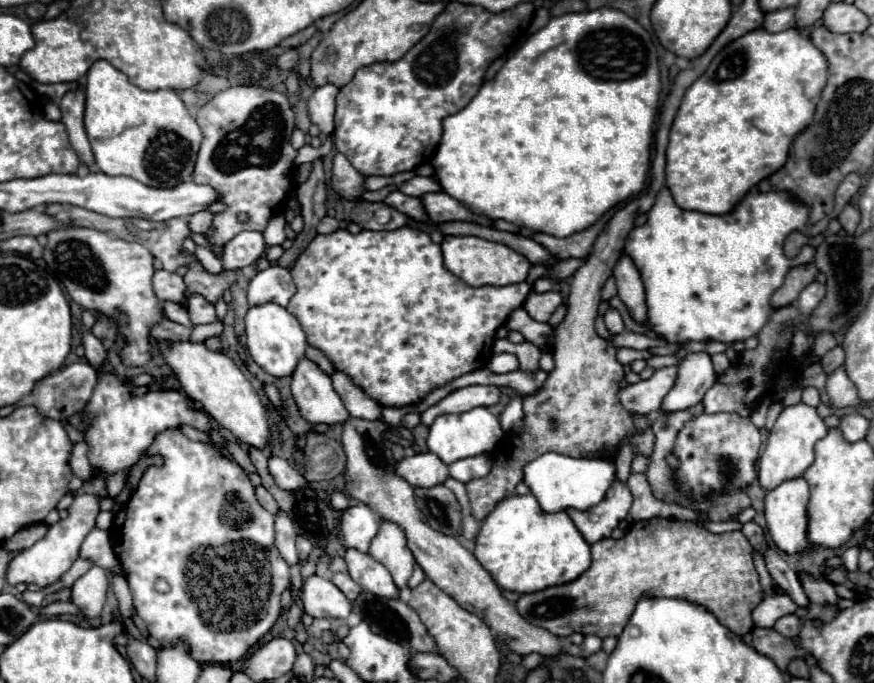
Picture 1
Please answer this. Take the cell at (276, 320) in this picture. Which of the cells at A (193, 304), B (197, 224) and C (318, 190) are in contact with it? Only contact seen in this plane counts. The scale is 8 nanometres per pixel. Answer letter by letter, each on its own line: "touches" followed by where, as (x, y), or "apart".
A: apart
B: apart
C: apart

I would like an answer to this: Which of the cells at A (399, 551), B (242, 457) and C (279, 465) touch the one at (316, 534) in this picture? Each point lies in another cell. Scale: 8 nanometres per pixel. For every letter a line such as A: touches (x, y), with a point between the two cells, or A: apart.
A: apart
B: touches (251, 460)
C: touches (277, 483)

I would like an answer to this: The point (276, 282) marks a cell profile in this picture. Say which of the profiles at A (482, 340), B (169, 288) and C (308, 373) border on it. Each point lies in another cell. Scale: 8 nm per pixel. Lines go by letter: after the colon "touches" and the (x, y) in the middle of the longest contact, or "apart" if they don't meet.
A: touches (294, 287)
B: apart
C: apart

